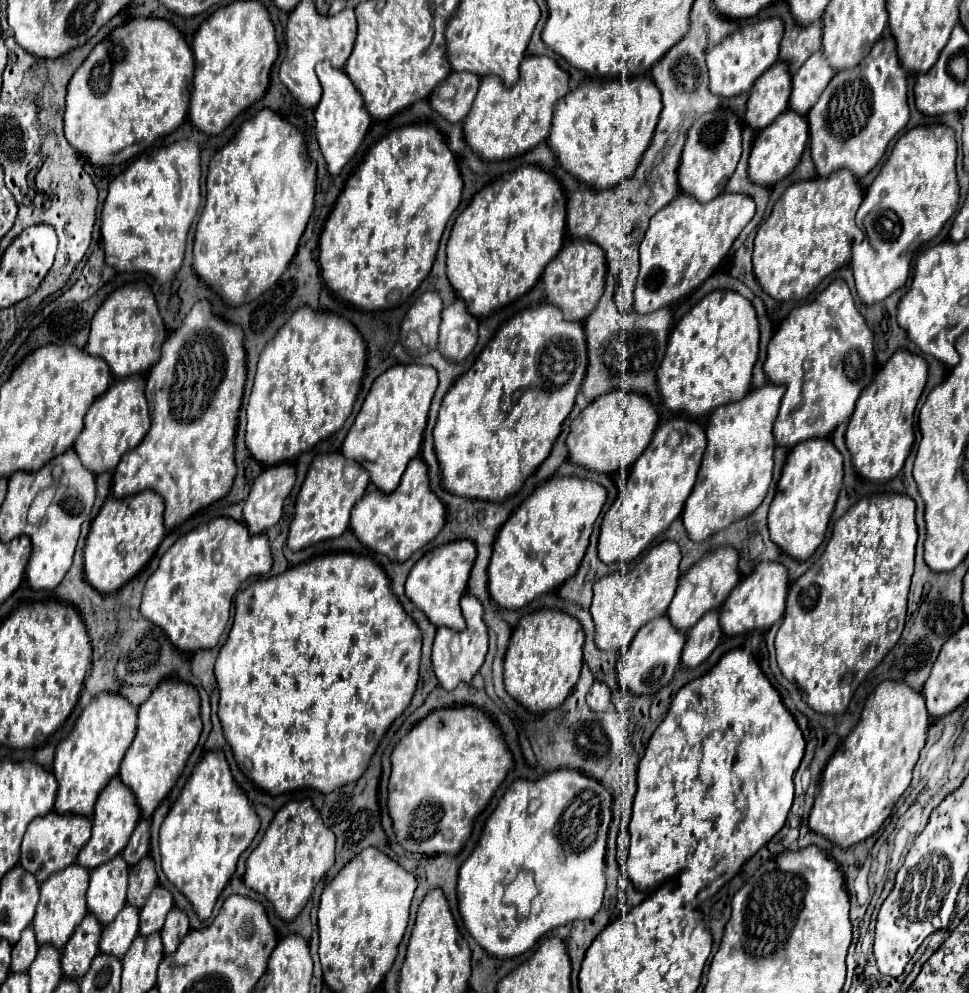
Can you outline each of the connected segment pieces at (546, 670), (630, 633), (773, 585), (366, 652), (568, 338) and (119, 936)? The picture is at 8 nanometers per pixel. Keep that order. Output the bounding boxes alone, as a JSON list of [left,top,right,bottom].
[[504,610,584,714],[590,540,680,652],[720,564,788,636],[214,552,422,796],[434,304,586,502],[100,904,138,958]]

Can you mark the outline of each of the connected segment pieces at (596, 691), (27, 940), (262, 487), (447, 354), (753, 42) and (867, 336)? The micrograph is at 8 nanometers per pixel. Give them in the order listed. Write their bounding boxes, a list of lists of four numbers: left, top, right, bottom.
[[586,680,610,712],[12,926,38,972],[244,464,296,534],[438,300,478,362],[706,18,784,98],[764,278,876,448]]

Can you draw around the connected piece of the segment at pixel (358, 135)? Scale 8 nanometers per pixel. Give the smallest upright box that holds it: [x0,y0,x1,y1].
[314,62,372,176]

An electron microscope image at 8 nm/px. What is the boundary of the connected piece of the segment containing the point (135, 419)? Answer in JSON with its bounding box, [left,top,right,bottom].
[74,376,150,474]

